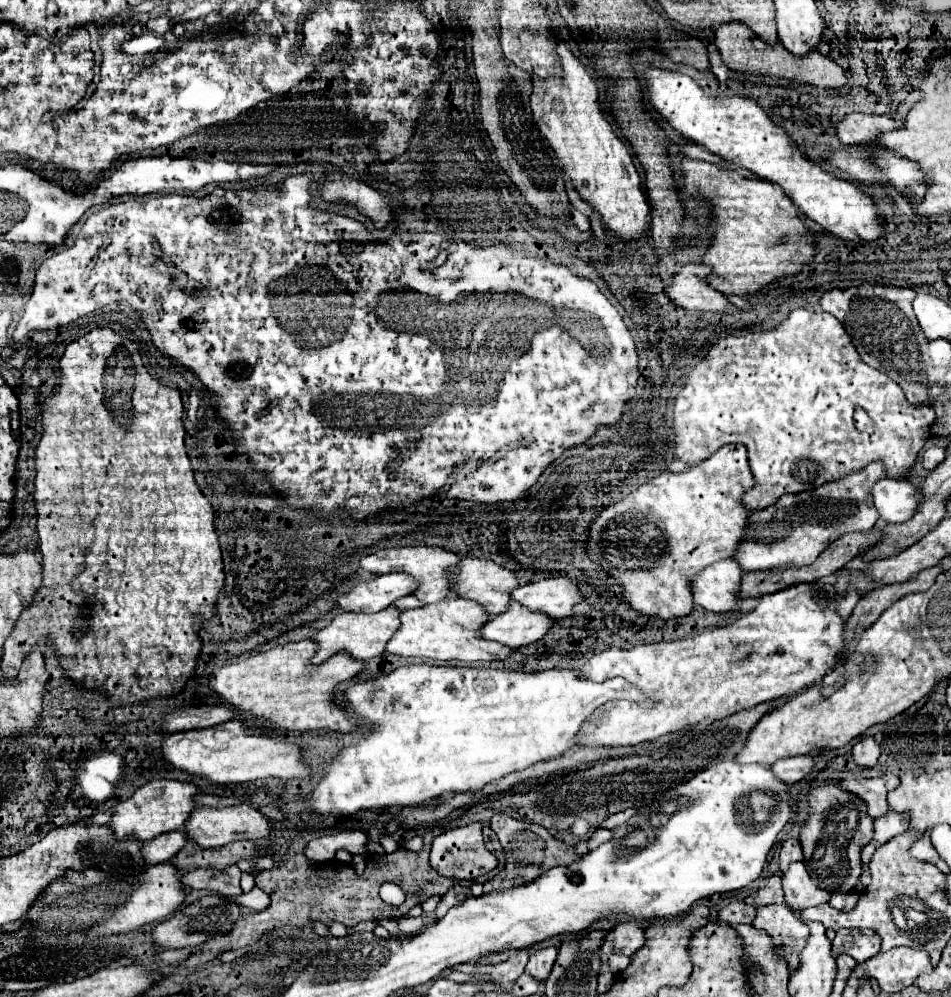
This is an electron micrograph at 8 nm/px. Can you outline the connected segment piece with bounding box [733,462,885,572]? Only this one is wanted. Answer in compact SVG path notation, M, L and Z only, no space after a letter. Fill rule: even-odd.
M873 462L841 480L827 482L815 490L781 496L775 504L763 510L753 510L747 516L745 538L737 546L733 560L743 572L785 570L787 566L807 566L829 546L829 540L841 538L845 532L865 534L875 526L879 514L871 500L871 486L885 476L881 462Z

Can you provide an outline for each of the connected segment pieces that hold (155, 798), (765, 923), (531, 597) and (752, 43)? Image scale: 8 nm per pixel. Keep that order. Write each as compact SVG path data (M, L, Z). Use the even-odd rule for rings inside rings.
M151 780L149 784L141 786L131 798L119 802L113 808L113 814L109 818L109 828L113 830L115 838L119 840L127 840L127 838L135 838L135 840L151 840L163 832L171 832L171 830L179 830L183 828L185 820L189 818L191 810L195 808L193 796L197 794L197 788L193 784L187 782L177 782L177 780Z
M785 904L759 908L753 926L765 930L775 940L775 946L787 960L788 970L795 970L799 964L797 952L807 944L809 928L805 928L805 924L799 918L795 918Z
M547 578L517 586L511 592L511 600L529 610L545 612L551 618L565 618L571 616L573 606L581 602L581 594L569 578Z
M733 22L733 24L717 24L713 28L715 34L715 46L721 54L721 60L737 72L757 72L757 74L769 74L777 78L789 78L789 80L799 80L805 84L813 84L819 88L837 88L847 82L845 72L841 66L837 66L833 60L829 60L821 52L809 52L805 56L793 56L789 50L783 48L783 44L767 44L759 40L745 24Z

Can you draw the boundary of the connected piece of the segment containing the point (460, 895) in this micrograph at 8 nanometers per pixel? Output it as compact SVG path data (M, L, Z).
M457 892L457 894L445 894L443 898L441 898L441 902L439 902L439 906L437 906L437 910L435 910L435 916L437 916L437 920L441 920L441 916L445 916L445 912L451 908L451 906L455 906L455 904L459 904L459 902L463 902L465 898L471 898L473 894L469 894L469 892Z

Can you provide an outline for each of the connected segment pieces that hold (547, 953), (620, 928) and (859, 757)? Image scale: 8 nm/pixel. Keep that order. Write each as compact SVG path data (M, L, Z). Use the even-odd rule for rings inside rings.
M555 946L541 948L541 950L531 954L531 960L529 960L525 972L535 976L537 980L547 980L549 972L551 972L551 968L555 964L555 958L557 958L557 948Z
M625 920L625 922L617 924L615 930L611 932L611 936L613 936L615 952L627 954L627 956L635 954L645 942L643 924L639 920Z
M865 736L853 746L851 754L859 766L863 766L863 768L875 766L877 758L879 758L879 744L875 742L873 736Z

